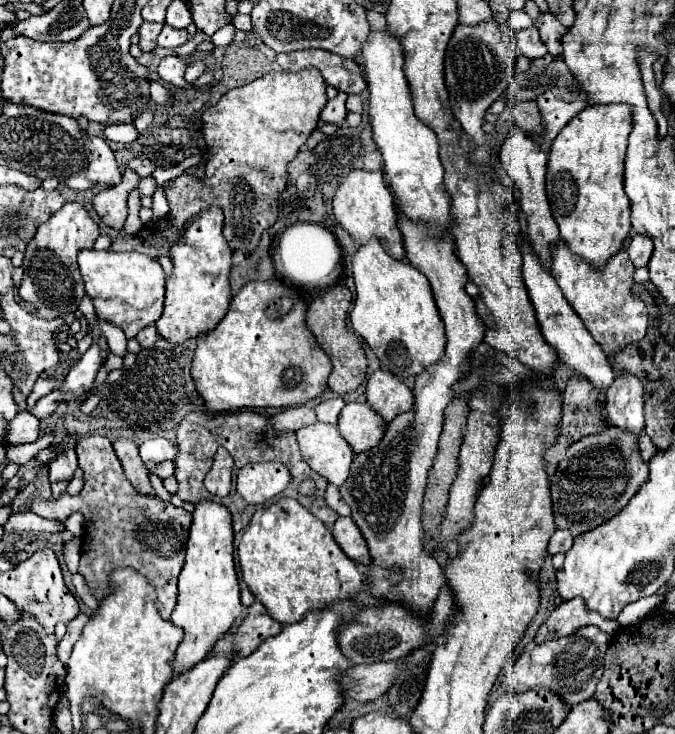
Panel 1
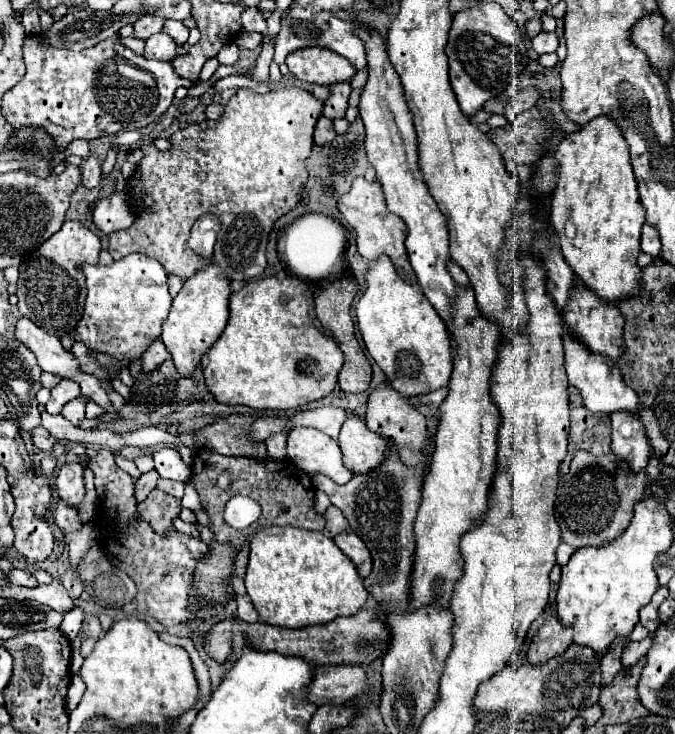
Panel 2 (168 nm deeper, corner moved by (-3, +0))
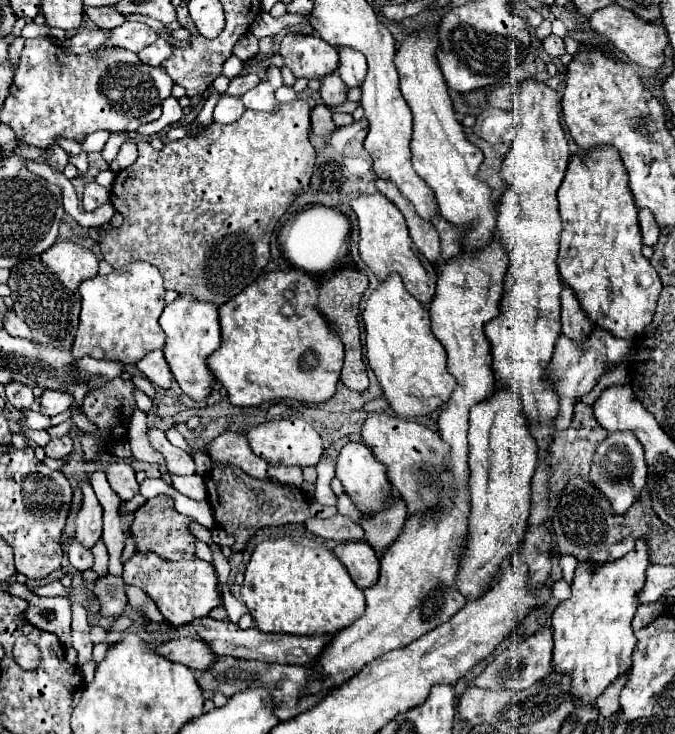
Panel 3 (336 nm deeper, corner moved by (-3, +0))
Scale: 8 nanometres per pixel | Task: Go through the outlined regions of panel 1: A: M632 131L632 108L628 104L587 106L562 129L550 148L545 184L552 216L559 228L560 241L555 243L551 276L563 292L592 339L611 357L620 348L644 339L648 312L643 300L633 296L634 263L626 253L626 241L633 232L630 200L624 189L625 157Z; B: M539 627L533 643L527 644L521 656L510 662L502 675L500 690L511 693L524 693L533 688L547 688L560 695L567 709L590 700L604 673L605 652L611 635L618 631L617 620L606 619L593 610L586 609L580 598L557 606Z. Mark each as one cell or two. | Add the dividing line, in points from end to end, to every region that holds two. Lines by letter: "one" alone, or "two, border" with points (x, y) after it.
A: two, border (561, 238), (571, 251), (597, 268), (601, 268), (624, 247)
B: two, border (610, 635), (599, 627), (589, 624), (579, 627), (569, 635), (533, 643)

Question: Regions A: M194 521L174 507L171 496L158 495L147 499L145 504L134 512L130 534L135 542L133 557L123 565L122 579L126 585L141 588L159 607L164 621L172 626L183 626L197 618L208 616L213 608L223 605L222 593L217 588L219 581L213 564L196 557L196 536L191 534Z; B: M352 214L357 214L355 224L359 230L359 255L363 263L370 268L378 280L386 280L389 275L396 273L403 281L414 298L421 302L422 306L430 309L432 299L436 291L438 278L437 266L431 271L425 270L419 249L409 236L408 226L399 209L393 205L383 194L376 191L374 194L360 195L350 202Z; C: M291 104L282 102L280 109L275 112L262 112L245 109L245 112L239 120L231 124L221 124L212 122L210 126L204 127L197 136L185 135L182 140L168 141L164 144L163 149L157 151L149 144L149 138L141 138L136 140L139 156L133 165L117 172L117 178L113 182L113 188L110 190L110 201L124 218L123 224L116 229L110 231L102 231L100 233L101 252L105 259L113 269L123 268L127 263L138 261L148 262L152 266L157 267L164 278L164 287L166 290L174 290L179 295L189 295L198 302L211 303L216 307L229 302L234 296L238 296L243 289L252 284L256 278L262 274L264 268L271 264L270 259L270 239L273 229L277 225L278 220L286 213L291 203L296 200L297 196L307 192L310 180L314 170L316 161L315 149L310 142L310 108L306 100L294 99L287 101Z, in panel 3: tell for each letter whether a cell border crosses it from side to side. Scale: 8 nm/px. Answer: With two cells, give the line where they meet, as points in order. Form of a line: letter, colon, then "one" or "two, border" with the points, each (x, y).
A: two, border (134, 553), (153, 551), (169, 561), (196, 557)
B: one
C: one

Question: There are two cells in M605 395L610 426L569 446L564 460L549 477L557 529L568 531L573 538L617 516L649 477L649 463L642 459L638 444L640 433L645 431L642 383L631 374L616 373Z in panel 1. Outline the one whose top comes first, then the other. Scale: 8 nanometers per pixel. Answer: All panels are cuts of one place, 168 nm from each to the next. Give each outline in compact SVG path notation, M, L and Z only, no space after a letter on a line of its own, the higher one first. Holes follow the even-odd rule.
M616 373L614 383L605 391L605 411L609 424L639 437L645 431L642 383L636 376Z
M612 425L602 432L585 436L569 446L564 460L556 467L556 472L549 477L551 486L551 499L553 500L553 515L557 529L566 530L577 538L605 524L627 506L636 492L643 487L649 477L649 463L642 459L639 452L638 437L632 432Z

